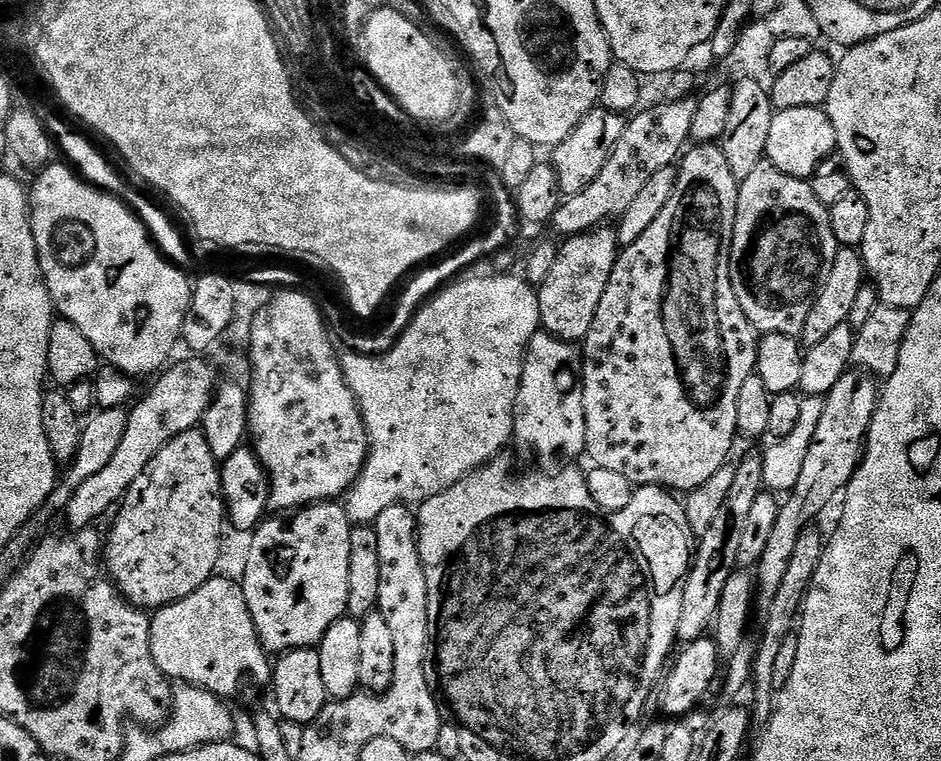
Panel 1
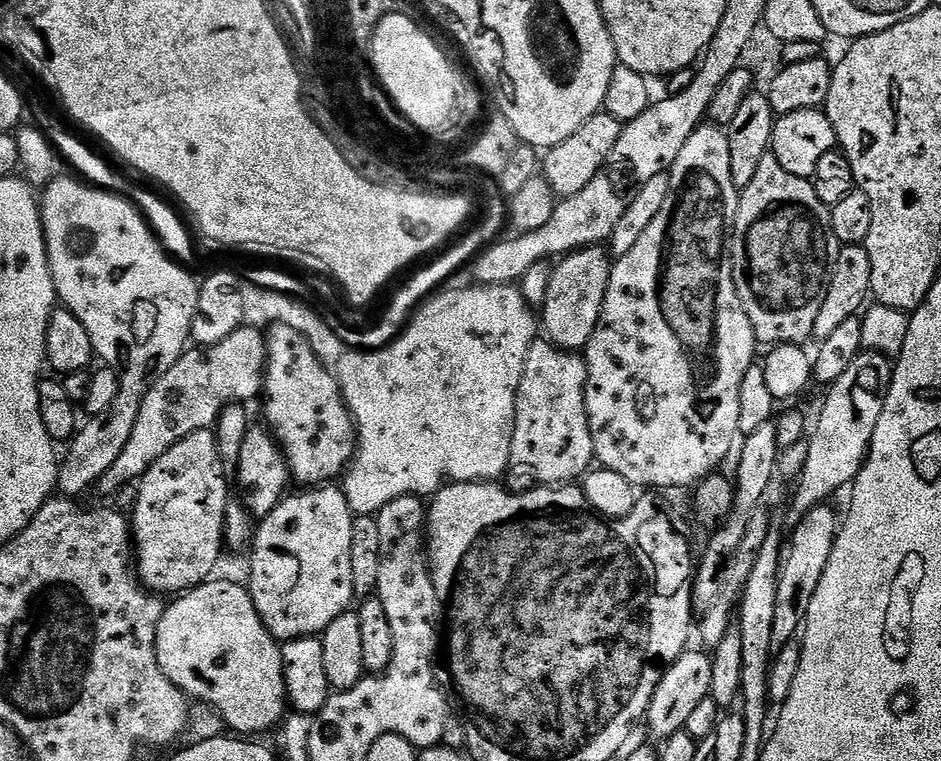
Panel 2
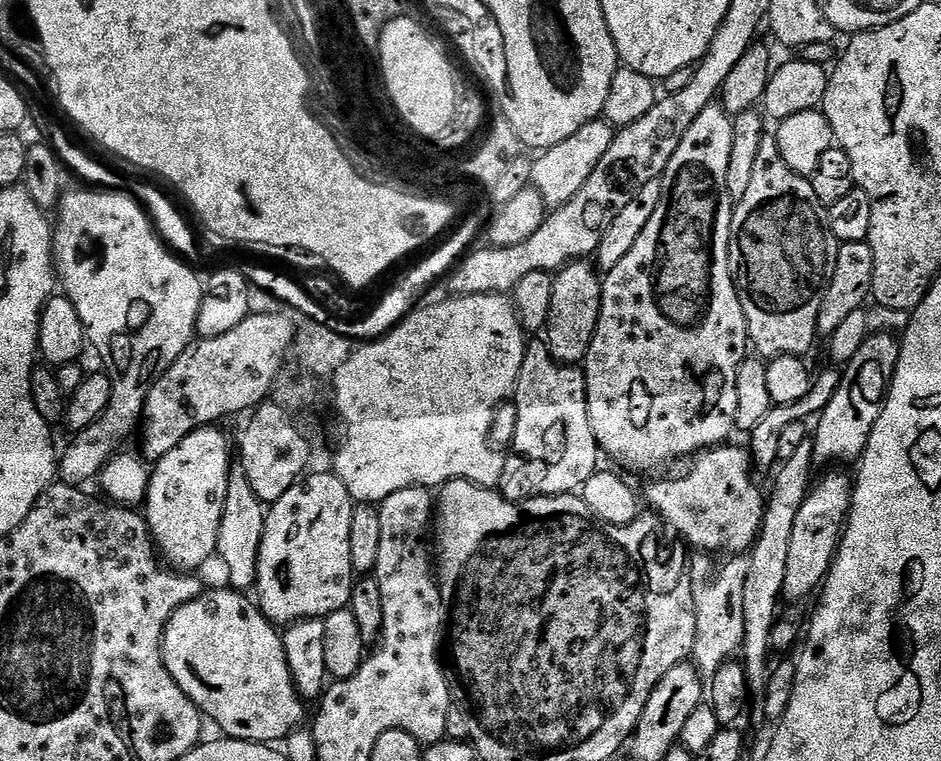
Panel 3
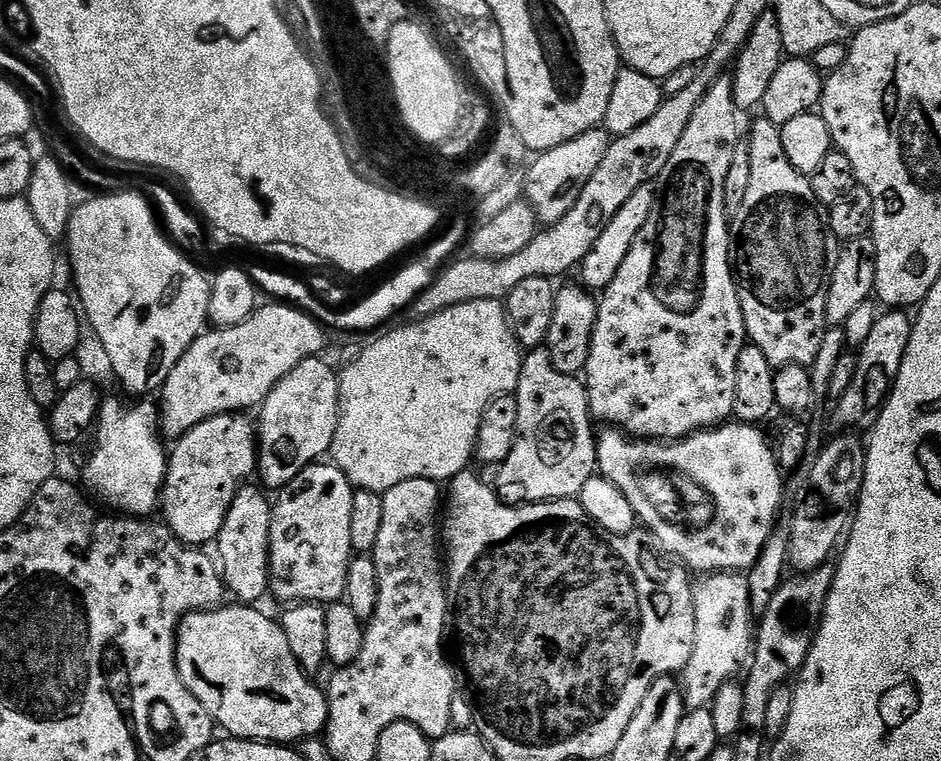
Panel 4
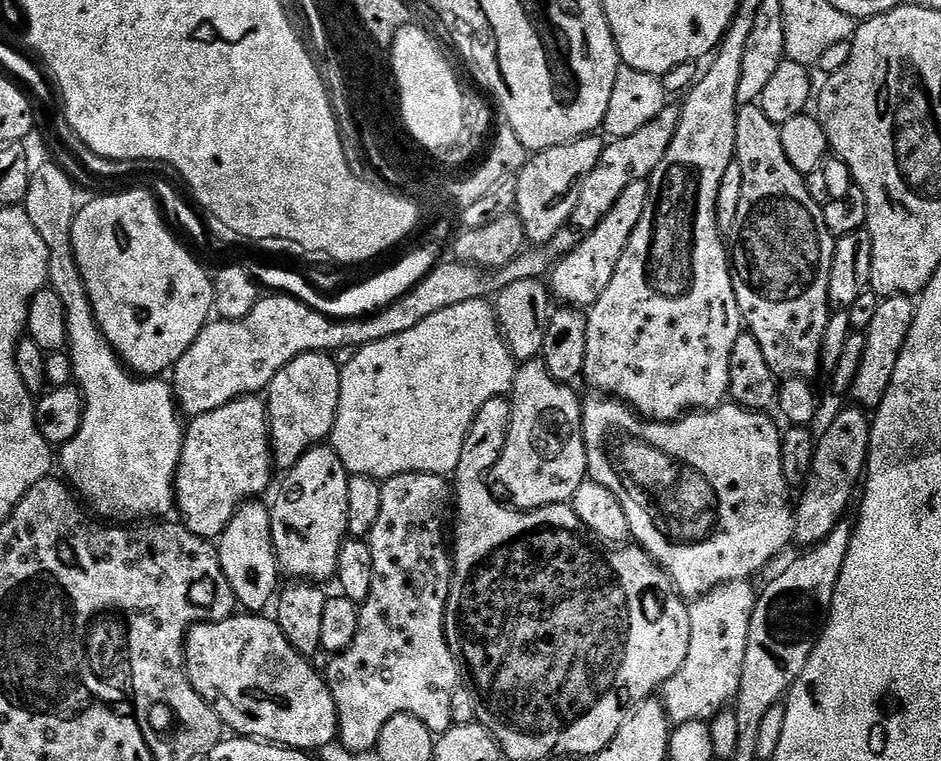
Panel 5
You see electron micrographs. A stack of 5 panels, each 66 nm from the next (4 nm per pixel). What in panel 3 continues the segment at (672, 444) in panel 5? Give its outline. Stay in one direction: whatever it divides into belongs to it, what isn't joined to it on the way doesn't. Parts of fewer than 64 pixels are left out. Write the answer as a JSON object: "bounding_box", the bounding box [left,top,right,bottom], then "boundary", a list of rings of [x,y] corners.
{"bounding_box":[655,446,765,553],"boundary":[[[717,446],[707,449],[691,461],[685,476],[668,480],[655,511],[688,544],[704,552],[747,553],[756,543],[763,524],[765,493],[752,481],[754,463],[742,447]]]}

